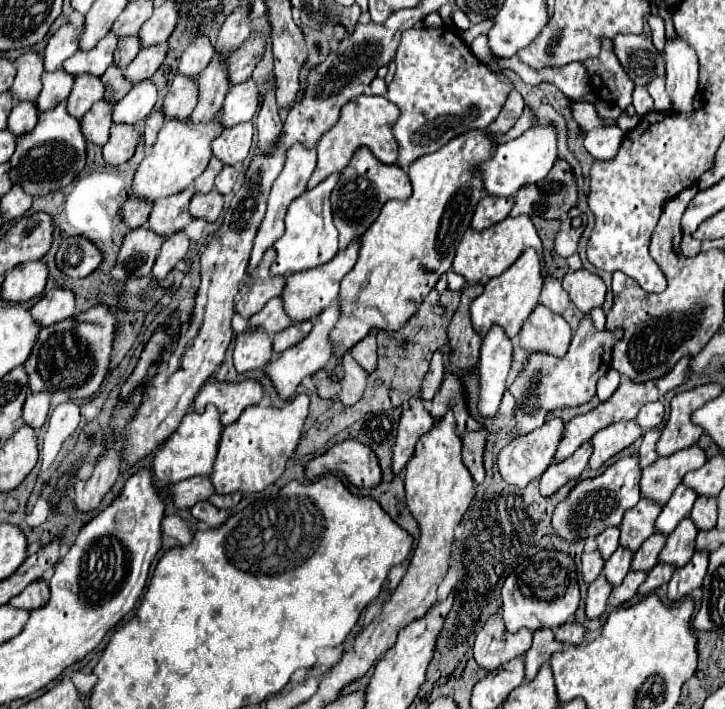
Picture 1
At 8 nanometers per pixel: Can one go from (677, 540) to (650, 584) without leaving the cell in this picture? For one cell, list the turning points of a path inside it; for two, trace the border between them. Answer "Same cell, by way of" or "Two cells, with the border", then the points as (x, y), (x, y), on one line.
Two cells, with the border (658, 561), (661, 561), (665, 564), (672, 564), (676, 568)

